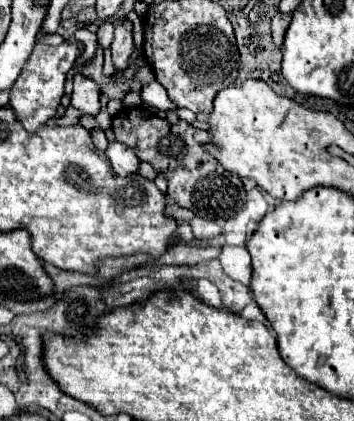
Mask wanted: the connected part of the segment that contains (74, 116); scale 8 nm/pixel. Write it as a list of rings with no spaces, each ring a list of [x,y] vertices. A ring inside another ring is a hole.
[[[68,106],[66,112],[64,112],[64,116],[54,116],[54,122],[56,124],[62,124],[62,126],[74,126],[74,124],[78,124],[78,120],[82,116],[84,116],[84,112],[76,110],[74,106]]]

